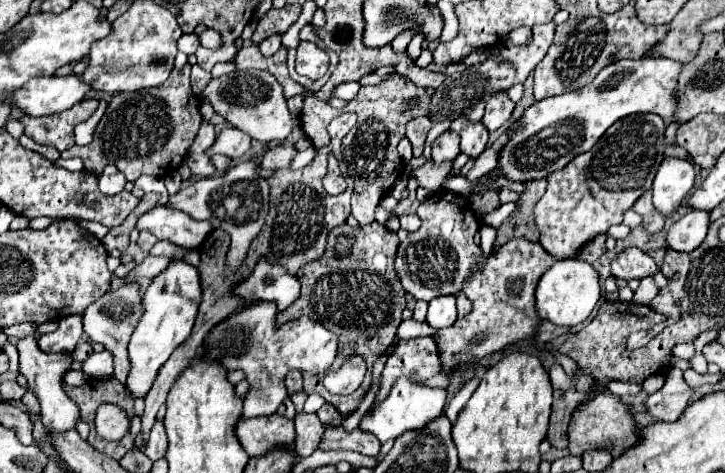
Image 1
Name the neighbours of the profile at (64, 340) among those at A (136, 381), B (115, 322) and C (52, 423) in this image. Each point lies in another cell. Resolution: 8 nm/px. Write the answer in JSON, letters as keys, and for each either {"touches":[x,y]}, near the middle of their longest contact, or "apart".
{"A":"apart","B":{"touches":[82,326]},"C":{"touches":[50,352]}}

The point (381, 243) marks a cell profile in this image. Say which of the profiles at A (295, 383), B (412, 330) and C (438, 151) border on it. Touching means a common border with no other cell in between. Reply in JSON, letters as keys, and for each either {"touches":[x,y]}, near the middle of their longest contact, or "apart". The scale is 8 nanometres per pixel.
{"A":{"touches":[302,381]},"B":{"touches":[396,330]},"C":"apart"}

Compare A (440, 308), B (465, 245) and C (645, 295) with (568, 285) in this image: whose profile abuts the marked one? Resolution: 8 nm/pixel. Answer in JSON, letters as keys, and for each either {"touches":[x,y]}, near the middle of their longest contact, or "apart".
{"A":"apart","B":"apart","C":"apart"}

